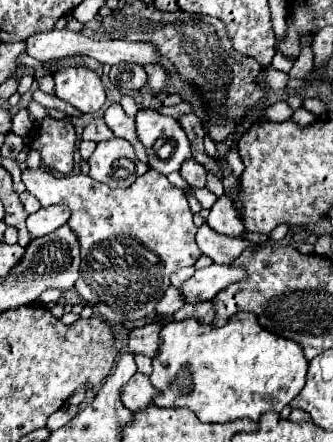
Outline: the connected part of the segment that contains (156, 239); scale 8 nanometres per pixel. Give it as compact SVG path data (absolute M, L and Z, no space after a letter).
M43 168L23 170L23 184L43 208L61 204L71 210L67 224L77 234L81 246L81 268L75 290L87 304L97 308L99 316L111 326L123 326L125 320L141 320L153 314L163 292L171 286L171 274L193 266L201 256L201 250L195 244L197 226L193 224L193 214L189 210L185 192L155 170L147 170L129 188L109 188L87 174L57 178Z

